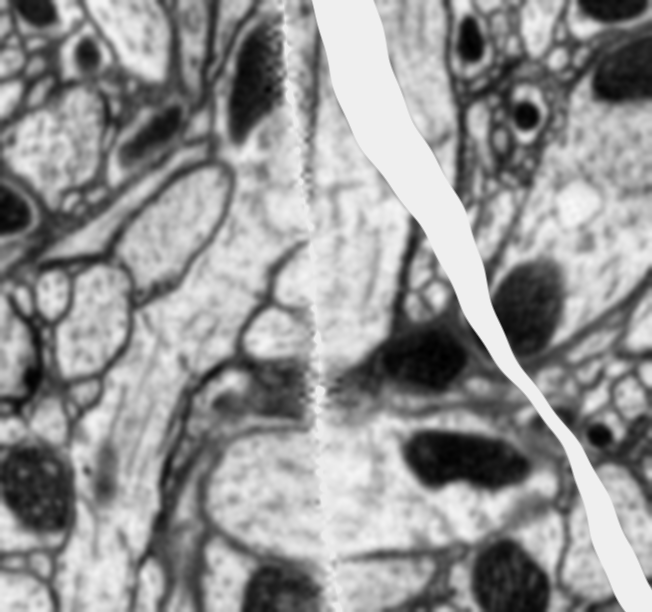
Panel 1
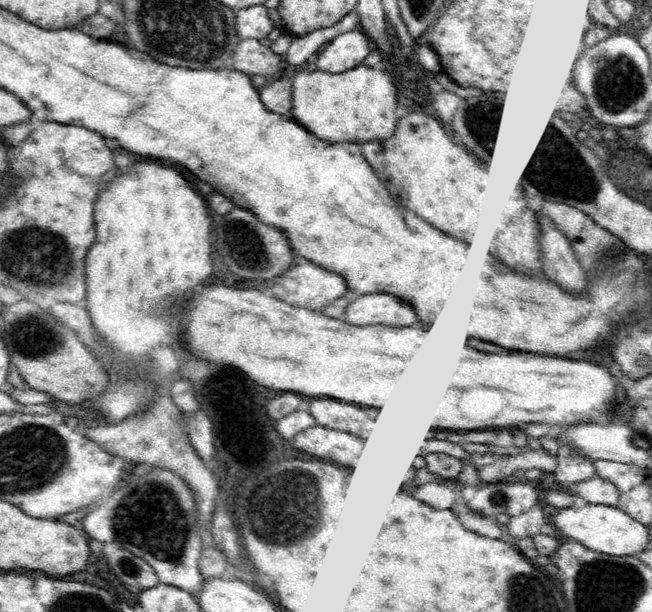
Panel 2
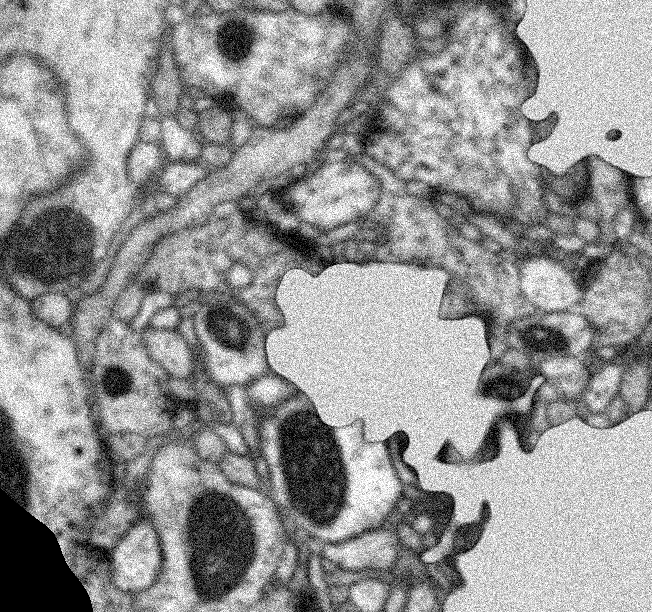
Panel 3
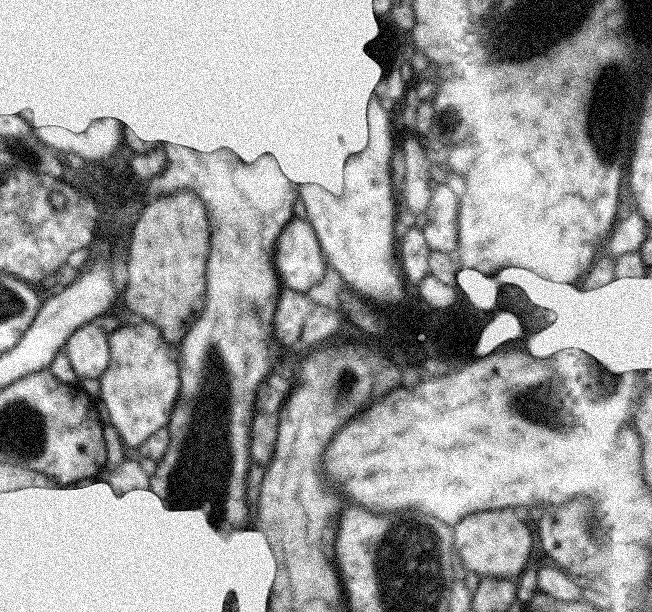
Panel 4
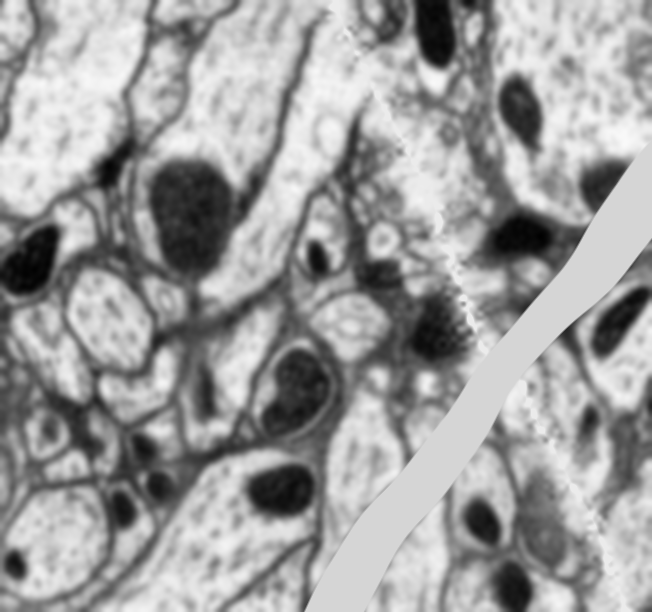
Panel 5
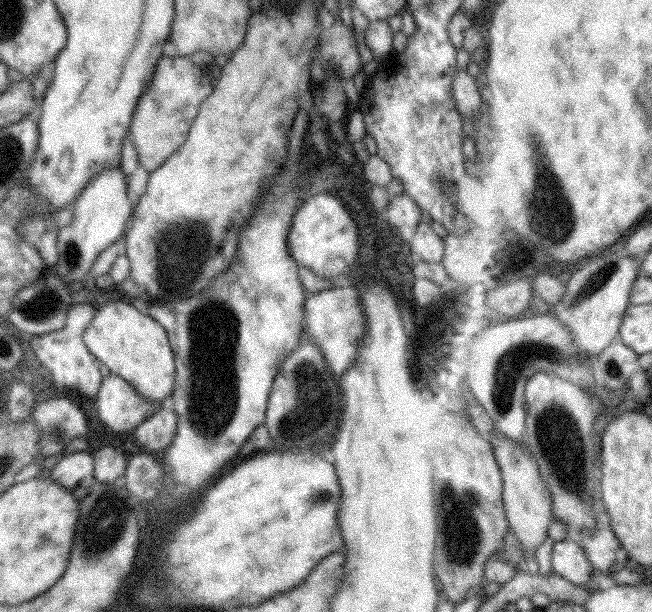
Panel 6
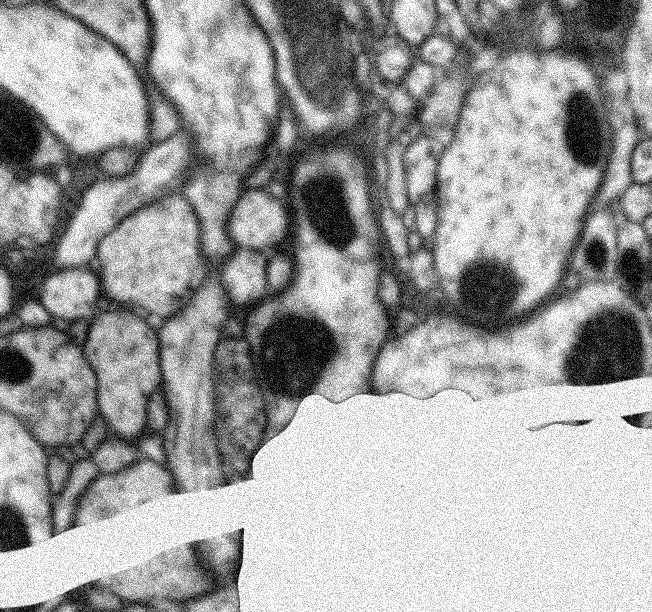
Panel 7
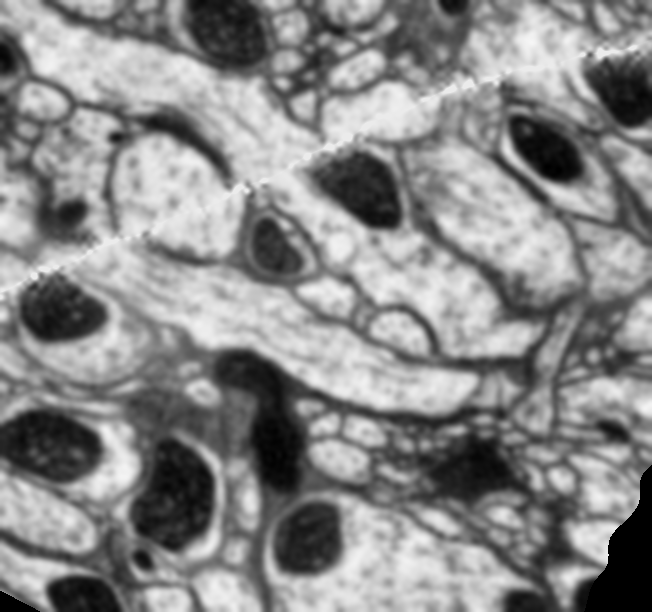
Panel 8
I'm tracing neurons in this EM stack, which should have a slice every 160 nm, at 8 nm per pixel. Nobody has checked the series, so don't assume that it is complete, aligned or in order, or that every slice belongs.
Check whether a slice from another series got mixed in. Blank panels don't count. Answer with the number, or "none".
3

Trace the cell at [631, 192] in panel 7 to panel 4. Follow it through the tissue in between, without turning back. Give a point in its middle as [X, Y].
[631, 272]

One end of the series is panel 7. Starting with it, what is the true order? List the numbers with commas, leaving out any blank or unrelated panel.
7, 4, 1, 2, 8, 6, 5

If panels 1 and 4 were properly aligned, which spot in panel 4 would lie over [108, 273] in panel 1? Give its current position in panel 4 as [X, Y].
[129, 323]

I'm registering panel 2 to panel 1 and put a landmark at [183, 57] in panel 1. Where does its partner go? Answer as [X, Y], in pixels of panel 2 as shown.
[625, 192]

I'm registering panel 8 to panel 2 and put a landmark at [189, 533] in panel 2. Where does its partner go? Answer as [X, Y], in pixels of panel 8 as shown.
[208, 541]

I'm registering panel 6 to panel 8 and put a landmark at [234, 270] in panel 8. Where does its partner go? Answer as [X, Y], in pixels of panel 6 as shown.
[340, 432]

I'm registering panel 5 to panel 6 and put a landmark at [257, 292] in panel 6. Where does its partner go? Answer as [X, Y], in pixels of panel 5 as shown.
[254, 294]

